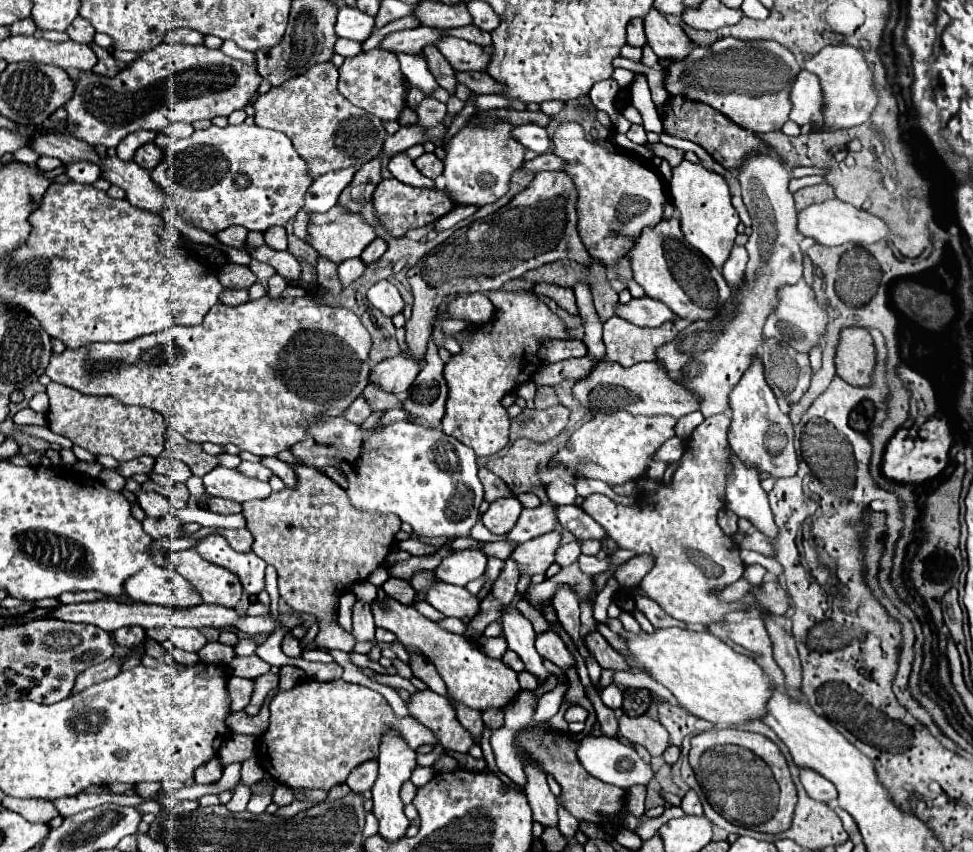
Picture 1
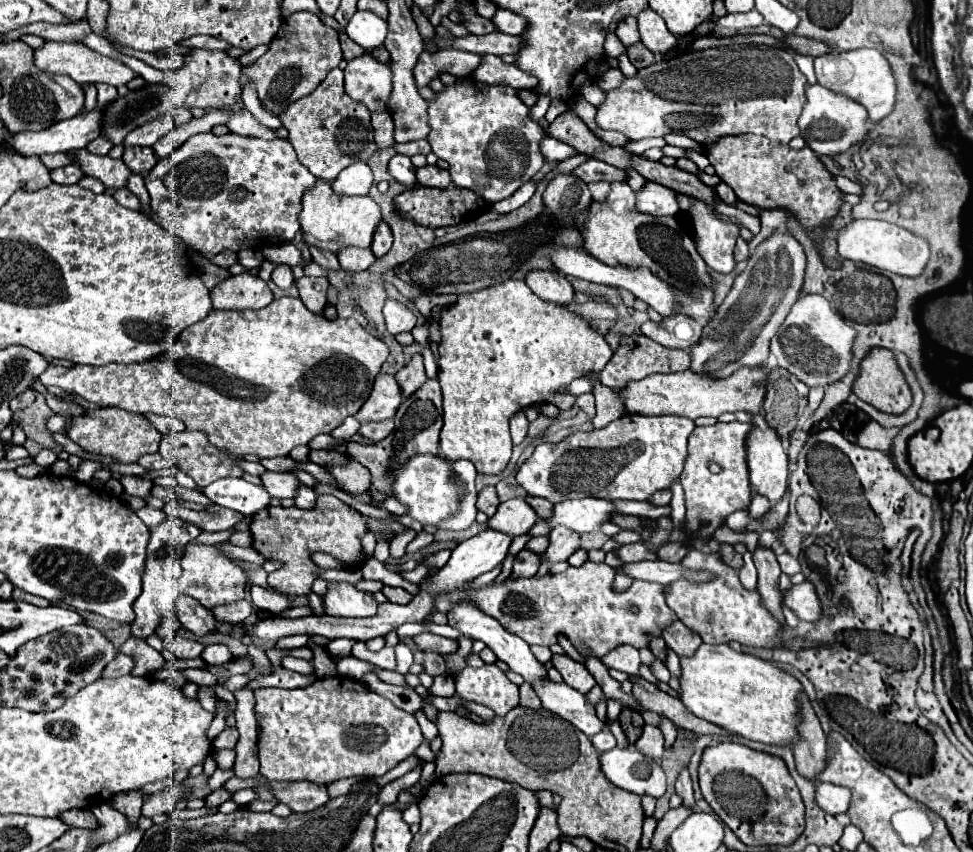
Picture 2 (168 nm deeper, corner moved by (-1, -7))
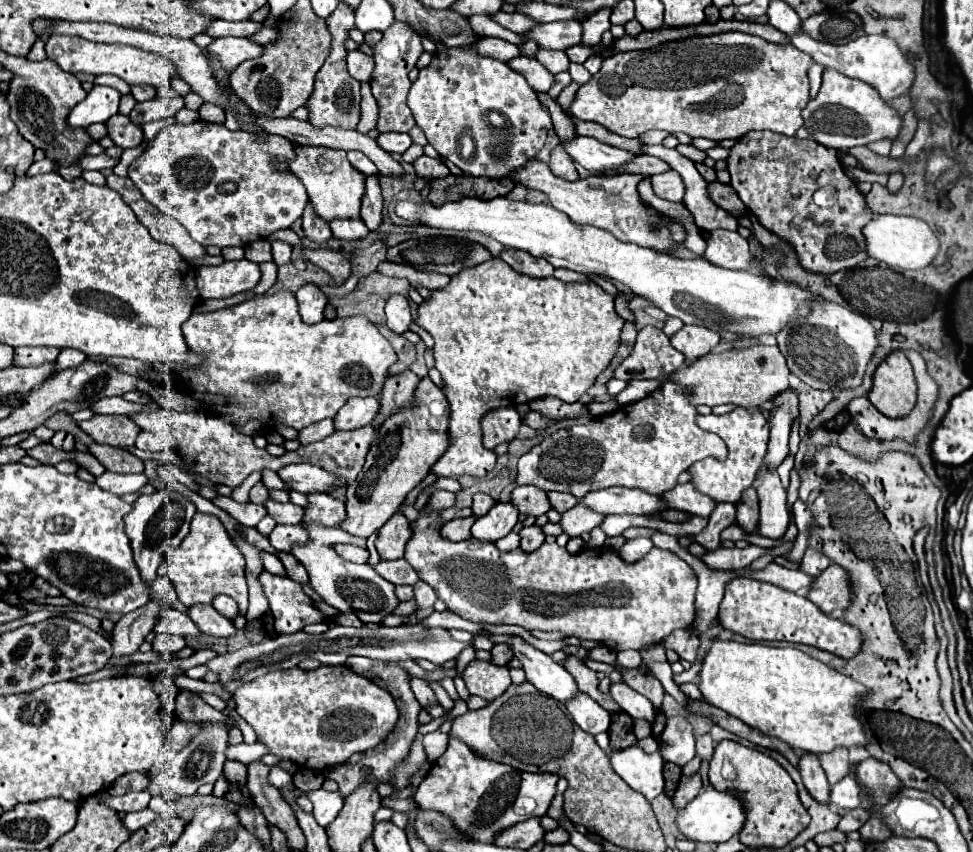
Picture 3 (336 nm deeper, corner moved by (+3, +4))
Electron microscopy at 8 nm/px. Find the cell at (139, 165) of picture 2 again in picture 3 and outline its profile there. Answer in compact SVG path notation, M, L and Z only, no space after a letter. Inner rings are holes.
M116 114L112 116L108 122L108 136L112 138L112 142L120 148L134 148L140 146L142 142L142 128L138 124L134 124L128 116Z

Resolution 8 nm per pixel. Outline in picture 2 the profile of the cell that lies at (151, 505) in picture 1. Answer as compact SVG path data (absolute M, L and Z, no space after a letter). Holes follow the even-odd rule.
M124 475L120 479L124 491L132 497L142 497L142 499L148 499L150 497L150 491L152 491L152 481L150 479L140 479L140 477L130 477L130 475Z

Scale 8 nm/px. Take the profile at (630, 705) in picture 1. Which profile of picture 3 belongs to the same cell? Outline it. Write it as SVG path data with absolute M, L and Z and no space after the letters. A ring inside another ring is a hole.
M624 712L612 716L612 726L608 730L610 736L610 748L630 748L636 744L636 736L632 732L632 718L628 718Z

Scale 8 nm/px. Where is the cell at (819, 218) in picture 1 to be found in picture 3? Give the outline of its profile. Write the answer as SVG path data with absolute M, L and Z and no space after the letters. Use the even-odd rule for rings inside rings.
M878 214L864 226L864 236L866 236L866 246L868 254L884 264L888 264L894 270L922 270L932 260L938 256L940 242L932 228L910 216L890 216L890 214Z

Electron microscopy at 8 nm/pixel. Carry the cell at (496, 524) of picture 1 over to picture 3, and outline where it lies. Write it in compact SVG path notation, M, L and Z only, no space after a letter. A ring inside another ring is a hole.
M518 486L512 492L512 504L528 516L542 516L552 508L548 494L536 486Z

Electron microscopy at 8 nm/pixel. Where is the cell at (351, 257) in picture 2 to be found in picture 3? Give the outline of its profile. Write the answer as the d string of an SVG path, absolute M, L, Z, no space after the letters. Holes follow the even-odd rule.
M336 218L330 222L330 228L338 240L358 240L368 234L368 228L360 218Z

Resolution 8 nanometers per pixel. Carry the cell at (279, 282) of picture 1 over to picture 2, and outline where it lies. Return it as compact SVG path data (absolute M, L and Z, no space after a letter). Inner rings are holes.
M280 265L274 269L272 273L272 281L276 283L276 287L280 289L290 289L292 283L294 283L294 275L292 275L292 269L288 265Z

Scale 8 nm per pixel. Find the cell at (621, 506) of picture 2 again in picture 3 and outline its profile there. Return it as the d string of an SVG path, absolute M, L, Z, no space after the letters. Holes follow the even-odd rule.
M692 482L678 484L668 494L662 494L662 498L664 502L668 502L670 508L682 510L694 516L702 516L702 518L710 518L712 510L716 508L716 502L710 496L702 494Z

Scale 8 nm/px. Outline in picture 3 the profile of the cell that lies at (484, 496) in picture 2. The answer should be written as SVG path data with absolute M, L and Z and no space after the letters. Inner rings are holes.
M476 494L476 496L474 496L474 504L472 504L472 514L474 514L474 518L484 516L484 514L492 508L492 504L494 504L494 500L492 500L488 494Z

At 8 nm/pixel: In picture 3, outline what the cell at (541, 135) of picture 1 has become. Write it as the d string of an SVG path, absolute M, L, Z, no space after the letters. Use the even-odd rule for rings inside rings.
M578 136L574 140L568 140L562 144L564 148L568 148L568 154L586 170L596 172L596 174L606 174L606 172L614 172L618 170L622 164L630 162L632 158L636 158L638 154L622 150L622 148L614 148L608 144L602 144L594 138L586 138L586 136Z

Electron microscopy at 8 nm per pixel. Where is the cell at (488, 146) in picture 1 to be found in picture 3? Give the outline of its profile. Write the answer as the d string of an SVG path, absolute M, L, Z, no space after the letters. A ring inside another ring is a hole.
M446 48L436 52L432 62L420 70L418 80L412 84L408 108L412 110L416 124L424 130L428 144L470 176L502 178L512 174L516 166L522 166L538 154L544 146L548 130L552 128L550 114L544 110L536 92L528 86L522 74L512 70L502 60L478 54L474 48Z

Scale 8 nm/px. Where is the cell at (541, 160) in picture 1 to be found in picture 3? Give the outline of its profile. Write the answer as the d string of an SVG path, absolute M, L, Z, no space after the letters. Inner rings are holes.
M642 154L640 158L636 158L636 162L628 162L628 166L624 166L624 170L618 170L618 172L642 172L642 174L654 176L654 174L662 174L668 170L670 166L664 160Z

